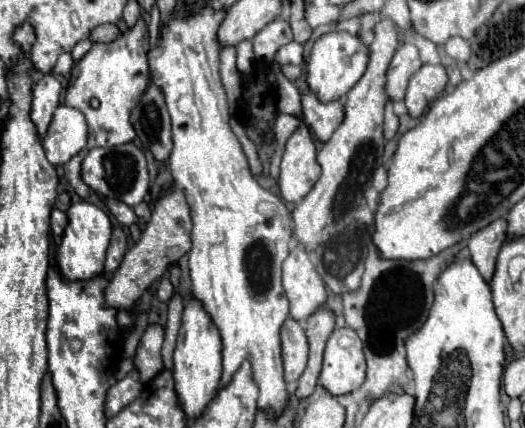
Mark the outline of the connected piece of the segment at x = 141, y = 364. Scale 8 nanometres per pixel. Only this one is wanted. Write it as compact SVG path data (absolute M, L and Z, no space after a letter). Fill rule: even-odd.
M149 324L149 328L141 338L141 344L135 354L135 368L139 370L143 384L153 380L163 370L163 362L161 362L163 336L165 332L161 324Z

